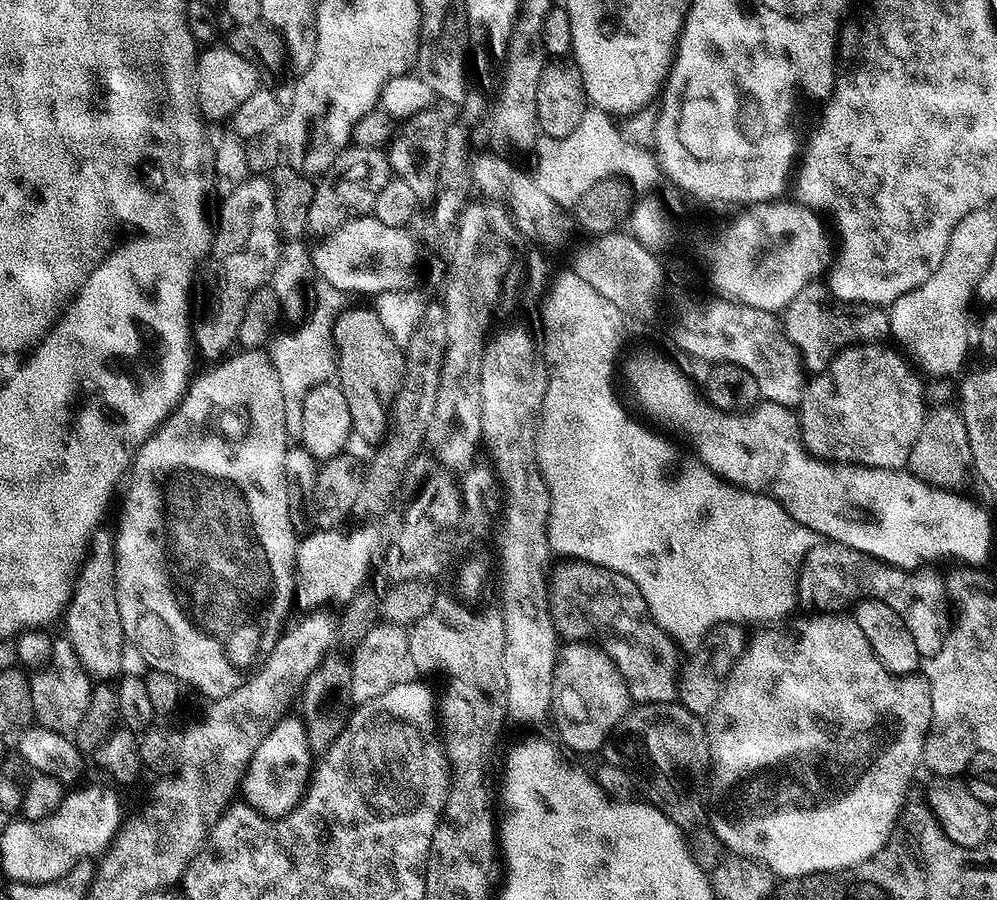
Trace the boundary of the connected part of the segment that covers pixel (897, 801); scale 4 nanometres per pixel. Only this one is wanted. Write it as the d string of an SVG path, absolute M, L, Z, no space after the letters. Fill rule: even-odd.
M808 614L805 620L795 620L788 622L793 624L765 627L765 632L758 633L745 646L744 653L735 657L723 681L720 699L716 701L710 716L708 752L706 748L707 759L716 763L718 792L726 801L718 810L713 832L729 853L741 859L755 860L771 870L775 877L784 880L816 872L840 872L857 868L888 842L907 801L908 788L917 770L921 769L925 738L932 724L932 699L923 675L895 676L893 672L887 672L882 662L878 662L874 650L870 650L870 642L866 642L866 634L858 630L855 619L848 617L847 620L844 614Z

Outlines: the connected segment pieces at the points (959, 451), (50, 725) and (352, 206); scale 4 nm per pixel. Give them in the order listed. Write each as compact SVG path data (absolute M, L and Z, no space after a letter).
M955 407L936 408L924 417L924 425L918 434L913 448L909 452L907 471L926 482L932 488L956 490L973 471L970 454L970 438L966 430L966 422Z
M60 638L51 645L50 663L52 668L31 677L33 694L33 717L39 727L50 732L72 734L84 722L88 713L88 703L92 700L94 684L88 677L78 654L74 654L72 643Z
M349 145L340 152L314 187L307 218L309 233L314 233L314 236L325 236L354 217L367 215L373 209L375 197L391 177L388 155L383 149Z

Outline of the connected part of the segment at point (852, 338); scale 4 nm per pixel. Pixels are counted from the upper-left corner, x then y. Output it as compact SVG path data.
M823 283L808 284L782 310L784 336L795 346L805 369L823 370L837 353L852 345L883 341L889 335L888 314L875 304L852 304L832 295Z

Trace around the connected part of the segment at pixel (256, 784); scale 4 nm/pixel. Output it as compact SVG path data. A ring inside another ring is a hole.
M285 716L264 736L251 756L242 781L243 799L268 819L283 819L299 807L313 771L314 754L308 745L305 721L298 716Z

